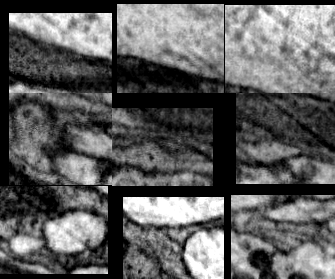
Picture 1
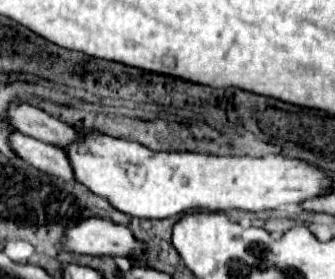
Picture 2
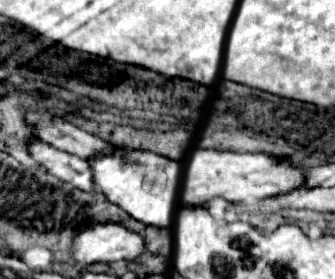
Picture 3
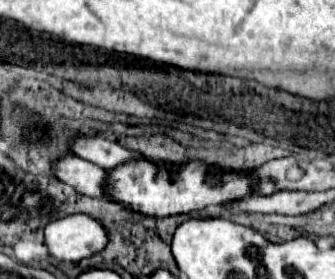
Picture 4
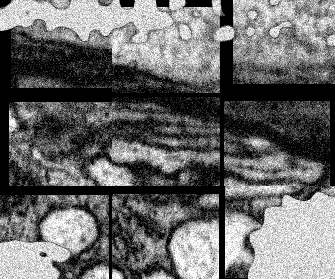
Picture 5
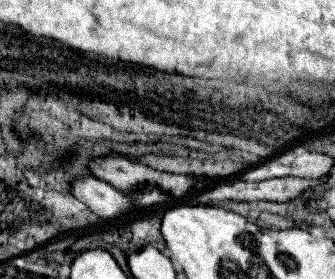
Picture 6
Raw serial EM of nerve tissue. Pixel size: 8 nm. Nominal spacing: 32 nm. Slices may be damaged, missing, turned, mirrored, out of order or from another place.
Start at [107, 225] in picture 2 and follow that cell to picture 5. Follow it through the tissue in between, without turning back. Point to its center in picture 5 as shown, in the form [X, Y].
[66, 234]

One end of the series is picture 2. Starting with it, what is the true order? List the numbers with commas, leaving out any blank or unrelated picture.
2, 3, 1, 4, 6, 5

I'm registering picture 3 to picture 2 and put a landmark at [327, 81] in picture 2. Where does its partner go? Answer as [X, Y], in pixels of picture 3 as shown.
[317, 77]

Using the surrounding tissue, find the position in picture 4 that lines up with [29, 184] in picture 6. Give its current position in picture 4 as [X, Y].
[22, 171]

